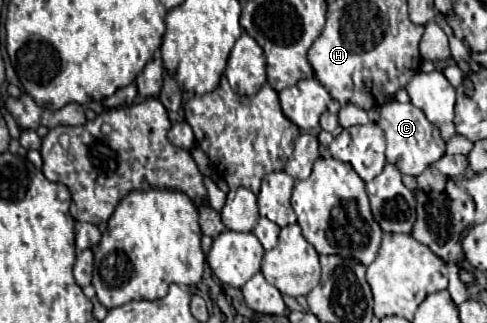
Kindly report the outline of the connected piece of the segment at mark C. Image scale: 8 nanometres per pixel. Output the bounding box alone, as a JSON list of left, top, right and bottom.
[379,101,445,175]

